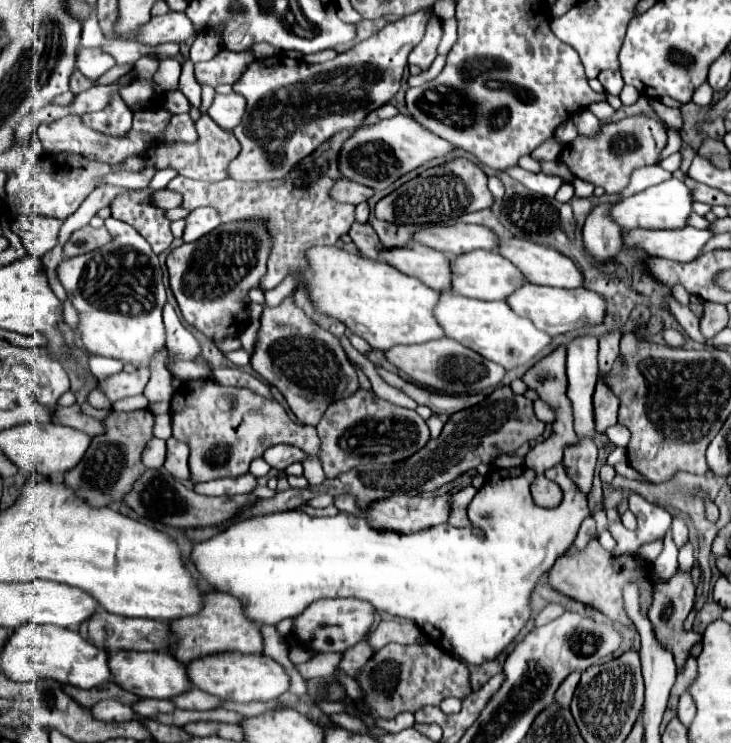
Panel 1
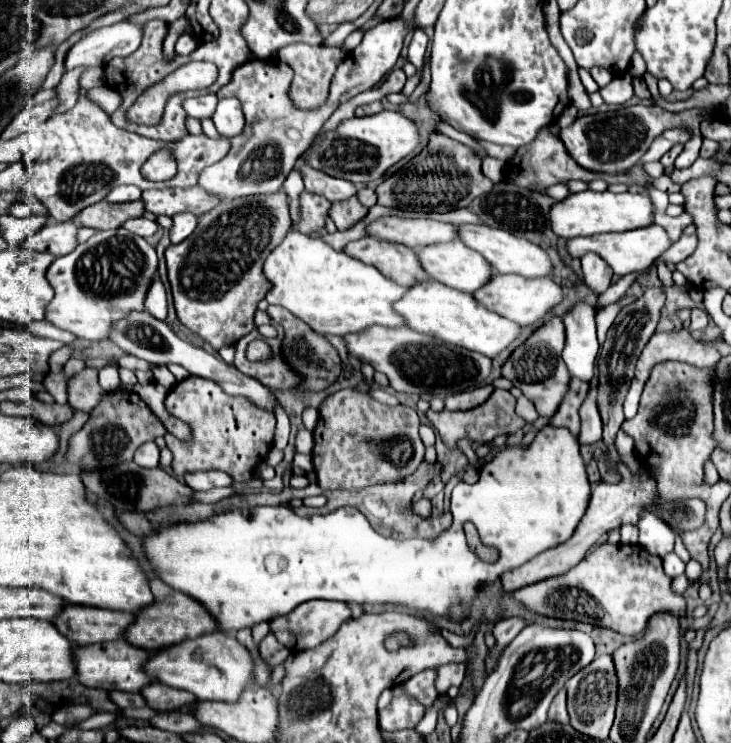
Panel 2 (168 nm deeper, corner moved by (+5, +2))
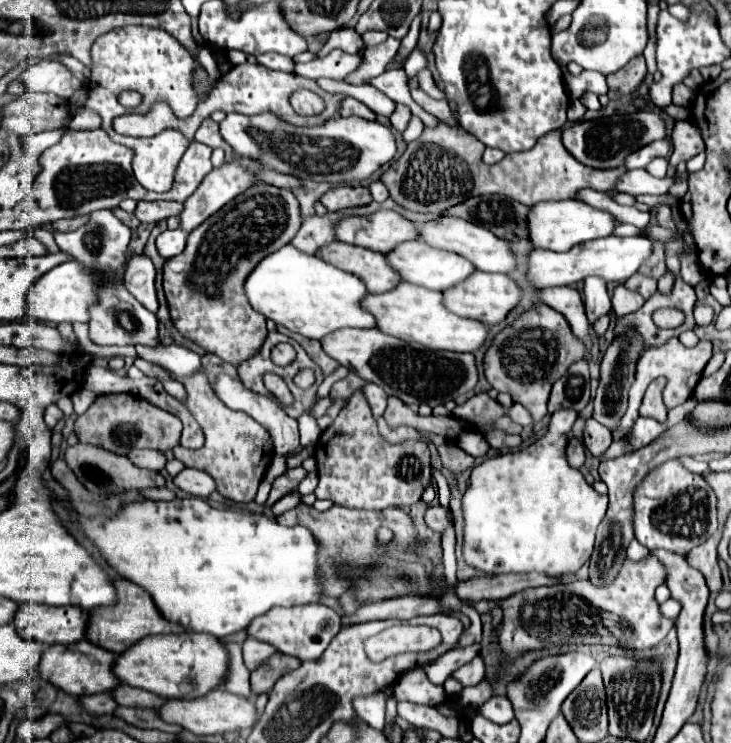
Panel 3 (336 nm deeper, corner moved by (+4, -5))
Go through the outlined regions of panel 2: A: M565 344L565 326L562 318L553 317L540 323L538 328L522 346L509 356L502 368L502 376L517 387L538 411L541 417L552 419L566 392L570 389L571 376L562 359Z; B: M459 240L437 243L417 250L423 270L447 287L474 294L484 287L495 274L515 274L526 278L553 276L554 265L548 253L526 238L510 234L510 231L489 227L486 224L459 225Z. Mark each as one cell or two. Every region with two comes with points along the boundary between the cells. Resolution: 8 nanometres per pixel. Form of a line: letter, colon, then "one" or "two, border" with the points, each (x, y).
A: one
B: two, border (458, 240), (473, 248), (490, 265), (495, 273)

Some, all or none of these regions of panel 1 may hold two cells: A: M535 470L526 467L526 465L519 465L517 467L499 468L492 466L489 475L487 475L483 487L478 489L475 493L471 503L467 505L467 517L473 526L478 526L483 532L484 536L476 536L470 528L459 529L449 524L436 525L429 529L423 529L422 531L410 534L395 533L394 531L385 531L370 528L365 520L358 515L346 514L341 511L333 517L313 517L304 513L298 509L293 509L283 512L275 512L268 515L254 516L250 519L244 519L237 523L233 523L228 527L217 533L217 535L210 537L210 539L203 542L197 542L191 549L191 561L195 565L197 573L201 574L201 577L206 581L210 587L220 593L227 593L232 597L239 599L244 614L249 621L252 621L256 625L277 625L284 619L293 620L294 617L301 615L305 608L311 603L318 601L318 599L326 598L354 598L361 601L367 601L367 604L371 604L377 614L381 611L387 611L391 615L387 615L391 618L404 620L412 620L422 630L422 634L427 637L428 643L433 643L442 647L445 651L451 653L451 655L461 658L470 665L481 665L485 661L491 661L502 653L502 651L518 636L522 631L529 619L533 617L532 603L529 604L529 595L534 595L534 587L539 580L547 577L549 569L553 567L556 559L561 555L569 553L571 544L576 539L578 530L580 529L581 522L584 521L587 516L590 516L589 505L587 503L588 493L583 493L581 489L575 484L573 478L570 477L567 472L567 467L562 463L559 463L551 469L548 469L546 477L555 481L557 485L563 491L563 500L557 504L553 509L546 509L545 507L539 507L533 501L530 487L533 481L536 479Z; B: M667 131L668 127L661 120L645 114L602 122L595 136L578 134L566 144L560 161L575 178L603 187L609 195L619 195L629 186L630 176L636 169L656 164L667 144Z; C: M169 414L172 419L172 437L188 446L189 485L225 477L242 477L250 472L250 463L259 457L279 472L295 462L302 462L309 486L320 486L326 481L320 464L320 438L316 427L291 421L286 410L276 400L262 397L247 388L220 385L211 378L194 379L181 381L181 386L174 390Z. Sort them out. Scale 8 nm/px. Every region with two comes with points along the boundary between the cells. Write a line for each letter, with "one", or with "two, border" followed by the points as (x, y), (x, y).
A: one
B: one
C: two, border (262, 456), (271, 446), (288, 443), (303, 453), (305, 458), (302, 462)

